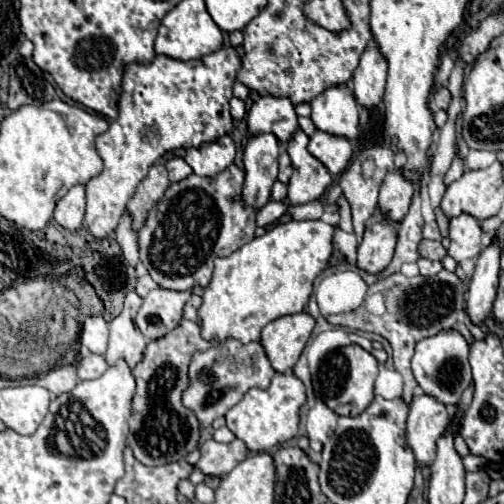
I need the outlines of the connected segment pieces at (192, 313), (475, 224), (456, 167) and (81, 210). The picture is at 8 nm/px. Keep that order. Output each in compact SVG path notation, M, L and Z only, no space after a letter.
M193 295L191 297L191 301L185 305L185 319L189 319L189 321L193 321L193 323L201 323L201 319L199 319L199 305L201 305L201 297L199 295Z
M473 215L453 217L449 223L449 237L451 237L449 255L457 263L473 259L481 253L483 231L479 227L479 219L473 219Z
M453 159L447 175L445 175L445 185L451 185L453 181L457 181L459 177L463 175L463 165L461 165L461 159Z
M75 185L73 189L69 189L69 193L57 201L53 217L63 229L77 231L83 225L85 217L85 187Z

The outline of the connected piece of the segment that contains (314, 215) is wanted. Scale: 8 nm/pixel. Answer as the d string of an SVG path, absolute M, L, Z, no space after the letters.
M311 201L307 205L299 205L299 207L289 207L287 215L291 215L291 219L295 221L303 221L303 219L321 219L323 211L325 211L325 201Z

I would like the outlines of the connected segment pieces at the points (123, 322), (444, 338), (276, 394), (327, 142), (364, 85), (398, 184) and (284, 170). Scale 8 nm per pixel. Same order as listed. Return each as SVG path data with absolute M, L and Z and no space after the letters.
M131 291L125 297L123 313L109 323L109 349L105 353L105 361L109 365L123 359L133 369L143 359L147 339L143 339L141 331L137 331L133 323L133 315L137 315L139 307L141 307L141 297L135 291Z
M441 331L433 337L421 339L415 347L415 355L411 359L413 375L425 395L433 395L443 405L457 405L461 393L467 389L471 381L471 367L467 361L469 345L457 331Z
M275 373L267 389L253 387L245 397L227 411L227 427L253 451L265 453L277 449L281 443L293 439L299 427L299 409L305 403L305 387L295 375Z
M315 131L309 137L309 153L319 159L331 175L341 175L349 167L353 157L353 145L345 137L335 137L323 131Z
M369 45L361 55L361 63L353 73L353 95L363 109L375 109L385 93L385 59L377 45Z
M399 169L389 173L379 189L379 213L393 223L401 223L407 215L413 193L413 183L407 181Z
M283 151L283 153L279 155L279 181L287 183L287 181L289 181L289 177L291 177L291 173L293 173L291 159L289 159L287 151Z

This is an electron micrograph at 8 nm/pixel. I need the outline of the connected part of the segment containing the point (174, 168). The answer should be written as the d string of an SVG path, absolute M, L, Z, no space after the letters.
M173 157L167 161L167 171L169 171L169 179L171 183L177 183L181 179L185 179L187 175L193 173L193 169L181 159L181 157Z

